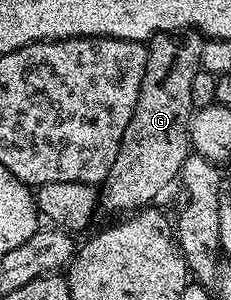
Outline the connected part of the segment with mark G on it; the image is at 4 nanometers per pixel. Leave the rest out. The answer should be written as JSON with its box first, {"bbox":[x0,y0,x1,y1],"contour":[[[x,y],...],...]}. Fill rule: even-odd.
{"bbox":[99,29,205,213],"contour":[[[190,29],[184,33],[154,35],[147,43],[147,61],[139,89],[135,113],[123,133],[115,165],[99,187],[99,203],[109,211],[133,213],[145,209],[169,182],[176,180],[183,161],[191,154],[189,121],[195,110],[191,101],[191,84],[195,73],[202,70],[201,54],[205,47],[202,36]]]}

